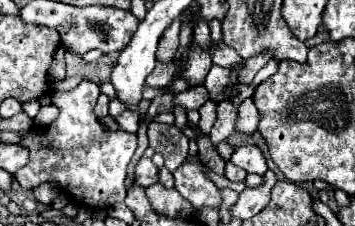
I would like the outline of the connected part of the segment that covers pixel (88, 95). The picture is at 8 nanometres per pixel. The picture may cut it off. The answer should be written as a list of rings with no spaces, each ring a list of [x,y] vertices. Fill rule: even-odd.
[[[82,80],[68,92],[54,92],[52,104],[60,110],[58,118],[40,130],[22,132],[20,146],[30,152],[30,160],[16,172],[22,190],[34,190],[42,182],[56,184],[72,202],[88,210],[106,210],[126,196],[126,168],[136,152],[136,134],[106,130],[94,114],[100,90],[94,82]]]

